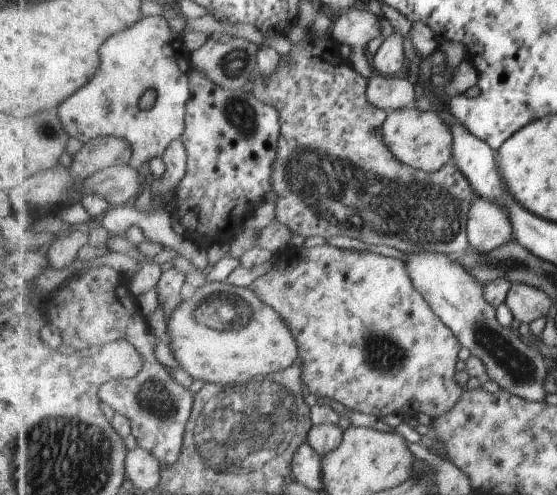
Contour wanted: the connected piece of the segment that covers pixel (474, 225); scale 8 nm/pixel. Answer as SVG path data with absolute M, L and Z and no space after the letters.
M478 195L468 213L468 240L482 254L507 245L514 237L510 211Z

